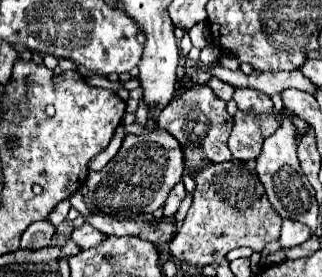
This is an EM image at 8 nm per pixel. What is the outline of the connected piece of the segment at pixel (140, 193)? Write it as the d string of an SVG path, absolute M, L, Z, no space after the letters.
M160 128L142 136L126 134L122 148L104 170L88 174L88 204L98 212L120 220L150 220L154 218L152 212L164 206L168 192L182 180L182 172L184 158L174 136L160 132Z

